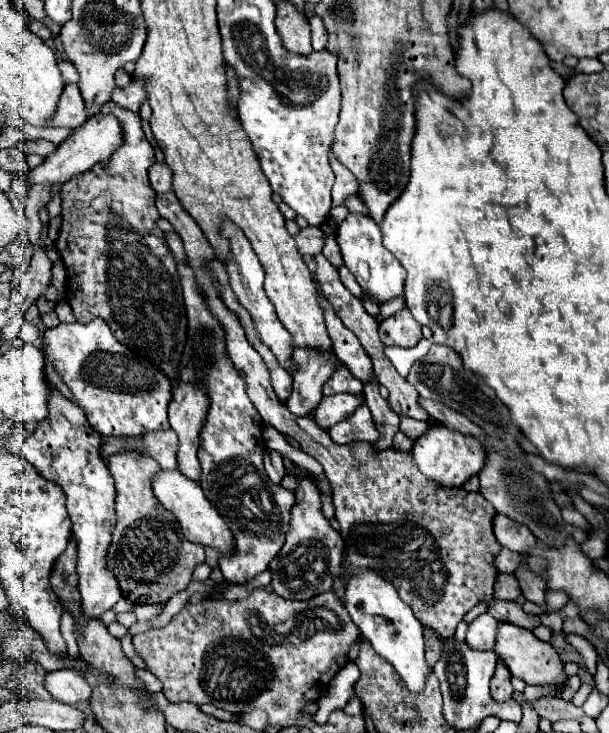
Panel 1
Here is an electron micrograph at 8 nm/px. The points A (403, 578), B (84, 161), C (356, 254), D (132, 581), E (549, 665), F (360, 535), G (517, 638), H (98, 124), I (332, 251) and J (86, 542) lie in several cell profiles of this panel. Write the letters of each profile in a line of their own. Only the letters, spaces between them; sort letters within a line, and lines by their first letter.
A F
B H
C
D
E G
I
J

